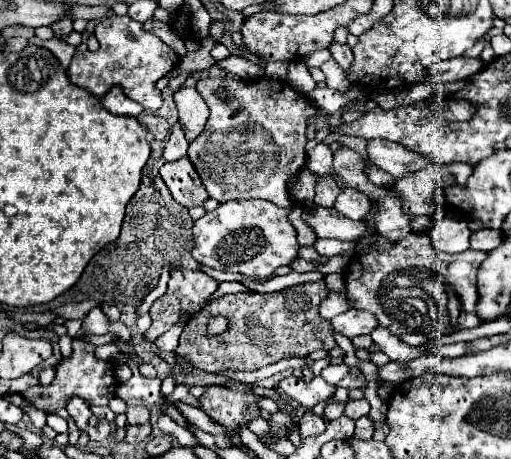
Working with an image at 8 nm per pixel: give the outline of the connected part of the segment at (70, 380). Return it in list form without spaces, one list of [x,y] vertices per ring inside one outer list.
[[[74,339],[72,343],[74,351],[68,359],[62,359],[60,365],[56,367],[56,379],[48,387],[34,385],[28,391],[22,393],[28,401],[32,401],[38,409],[48,411],[48,409],[58,409],[64,407],[70,397],[82,397],[88,405],[108,405],[108,401],[116,393],[116,377],[114,377],[114,365],[112,361],[100,361],[94,357],[94,345],[88,345],[86,341]]]

